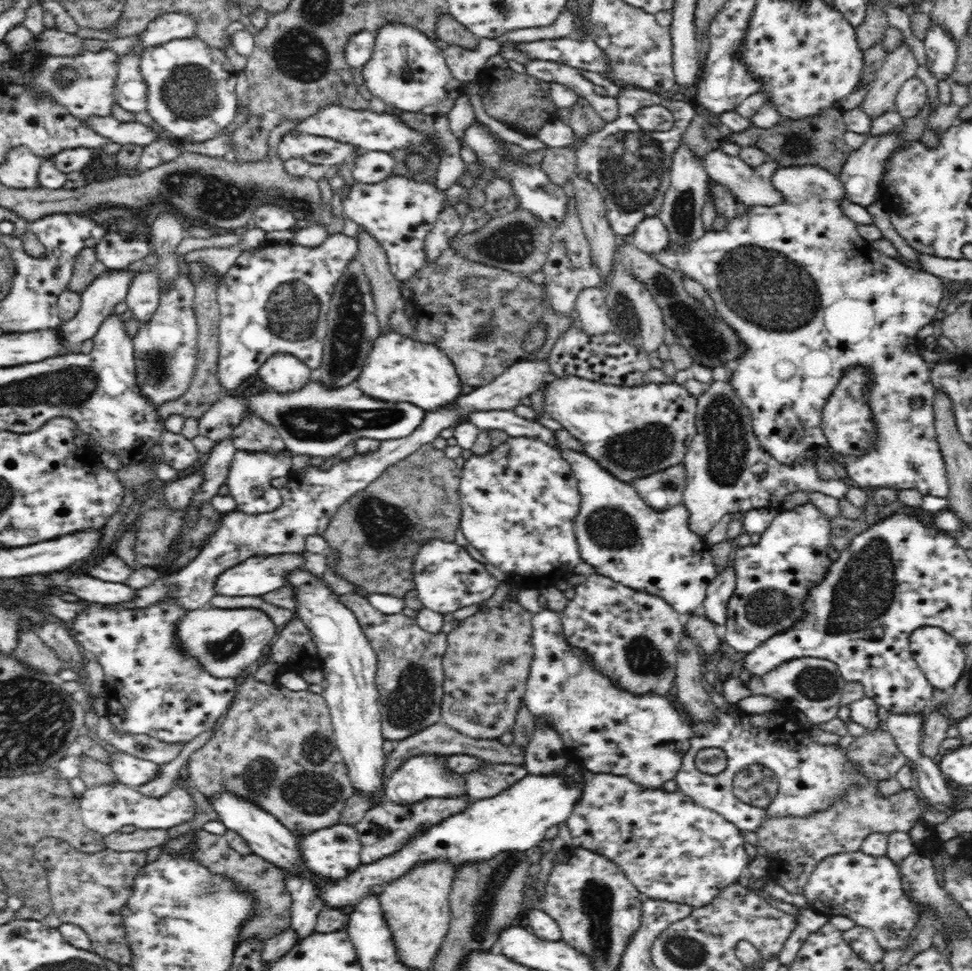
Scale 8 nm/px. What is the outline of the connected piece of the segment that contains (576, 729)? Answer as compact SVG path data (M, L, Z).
M547 608L533 614L532 643L534 657L523 703L536 722L544 721L558 732L565 751L573 762L578 762L595 773L626 776L626 779L640 784L643 788L658 788L674 779L686 751L690 748L693 731L686 716L675 708L672 701L653 693L634 695L614 685L594 667L590 657L566 643L561 616L553 610Z

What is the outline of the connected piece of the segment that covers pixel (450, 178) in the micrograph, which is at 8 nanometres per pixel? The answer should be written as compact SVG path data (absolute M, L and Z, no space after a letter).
M447 115L435 116L434 128L437 138L441 140L441 161L435 175L435 186L446 191L458 183L467 166L460 156L460 144L450 129Z

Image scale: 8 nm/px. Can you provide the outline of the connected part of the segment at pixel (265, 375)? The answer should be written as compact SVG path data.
M273 354L261 364L258 376L271 390L294 392L314 379L314 371L294 355Z

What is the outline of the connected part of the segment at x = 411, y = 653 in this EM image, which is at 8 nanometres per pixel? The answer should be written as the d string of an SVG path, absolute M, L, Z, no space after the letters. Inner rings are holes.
M358 593L338 595L337 599L346 605L357 618L363 633L368 637L376 652L377 672L376 689L381 702L381 729L386 740L399 741L412 736L434 724L441 723L441 702L444 695L444 674L442 660L447 649L447 634L426 632L416 624L415 619L398 614L382 614L368 602L366 596Z

